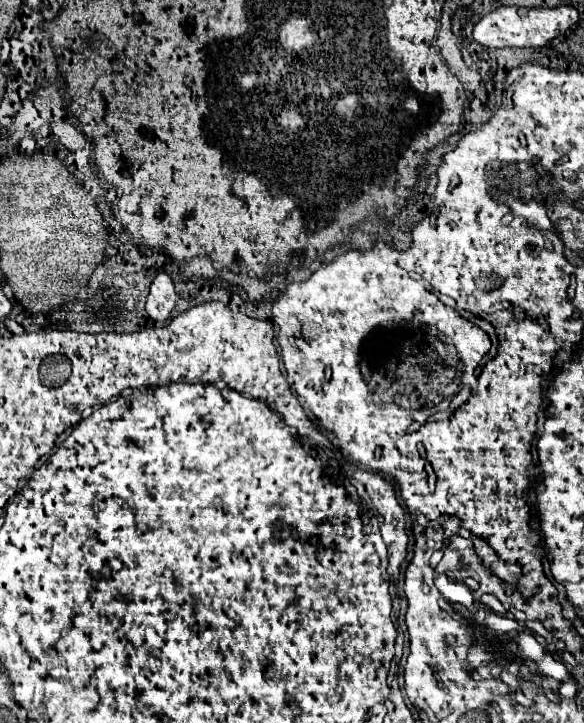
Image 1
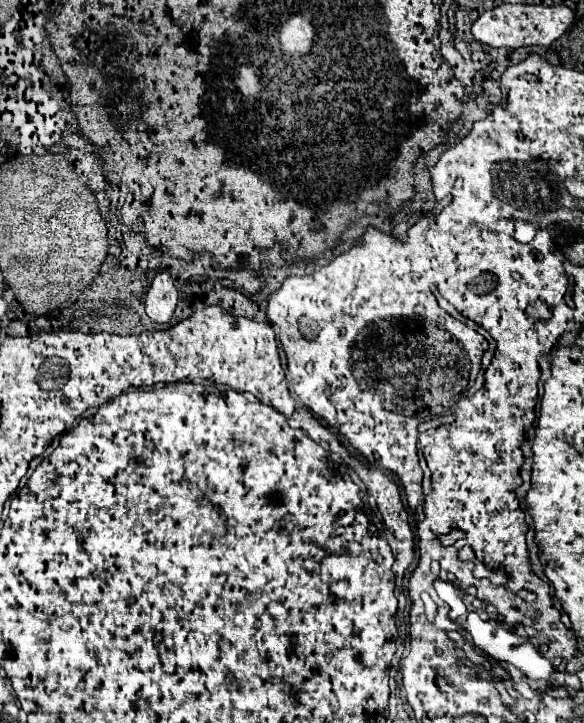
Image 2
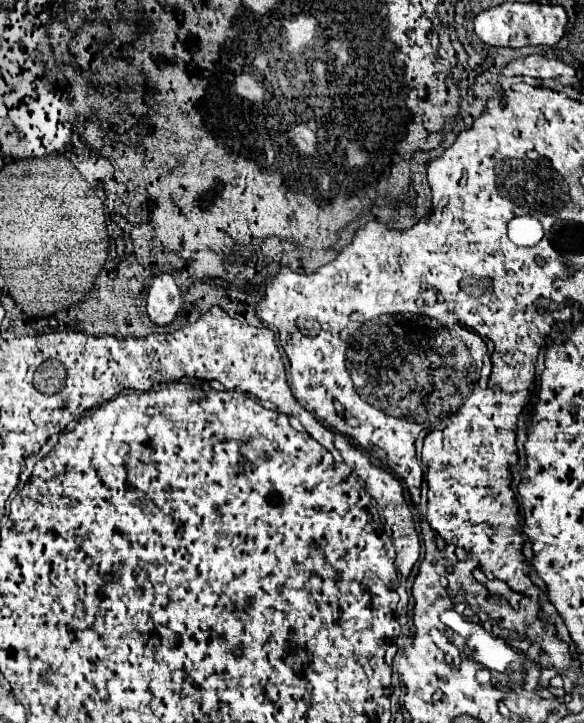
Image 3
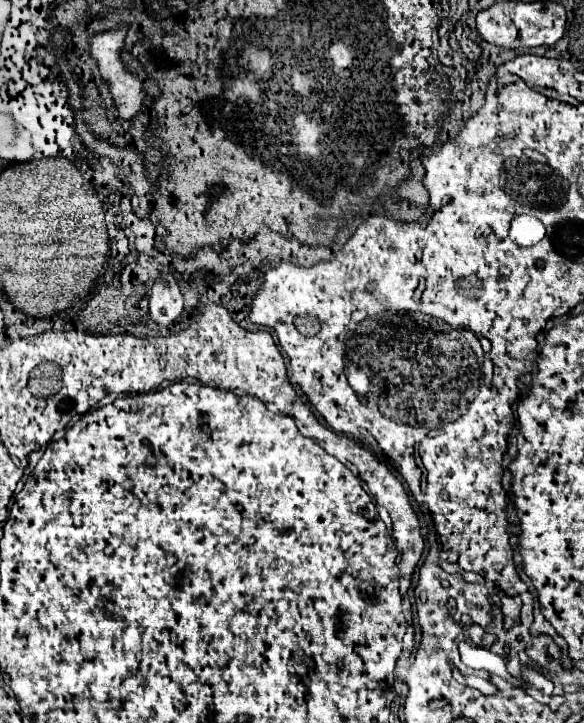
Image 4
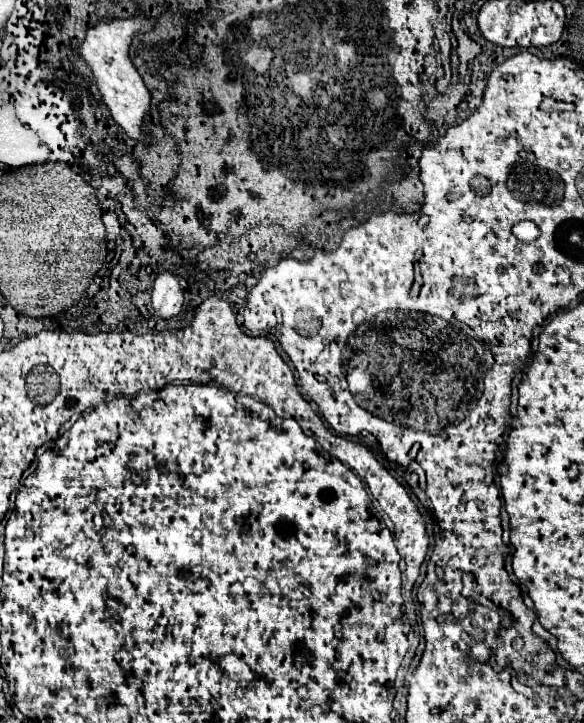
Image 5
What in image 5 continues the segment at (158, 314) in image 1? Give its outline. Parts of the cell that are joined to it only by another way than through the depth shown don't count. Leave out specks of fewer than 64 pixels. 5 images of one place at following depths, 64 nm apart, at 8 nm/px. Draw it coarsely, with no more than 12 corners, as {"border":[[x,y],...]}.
{"border":[[170,272],[154,280],[152,306],[160,318],[182,310],[184,292]]}

